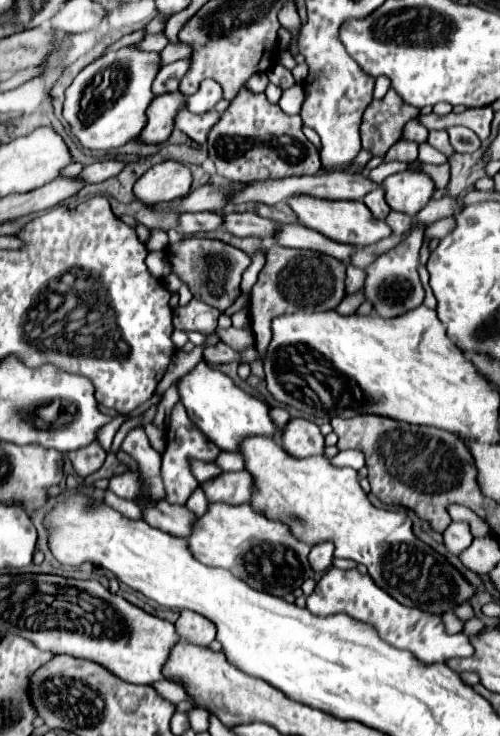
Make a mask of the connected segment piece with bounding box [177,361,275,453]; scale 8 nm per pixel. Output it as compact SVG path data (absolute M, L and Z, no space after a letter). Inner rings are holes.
M197 363L193 371L183 375L177 381L179 401L185 405L189 419L223 451L239 449L239 443L247 435L273 435L275 425L269 417L269 407L241 391L227 375L217 369L211 369L207 363Z

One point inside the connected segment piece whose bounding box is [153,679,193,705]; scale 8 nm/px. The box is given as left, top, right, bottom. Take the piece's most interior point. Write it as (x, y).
(172, 692)

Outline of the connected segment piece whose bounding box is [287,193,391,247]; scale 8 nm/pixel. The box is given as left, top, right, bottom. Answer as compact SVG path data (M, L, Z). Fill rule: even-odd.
M299 193L299 195L291 195L287 199L287 205L295 211L299 225L319 231L321 235L325 235L337 243L365 247L365 245L377 243L379 239L391 235L391 229L387 227L387 223L375 219L369 213L369 209L363 205L363 201L327 201L327 199L317 199L317 197Z

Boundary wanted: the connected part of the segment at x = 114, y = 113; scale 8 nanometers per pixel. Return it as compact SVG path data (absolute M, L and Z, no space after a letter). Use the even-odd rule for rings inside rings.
M127 45L117 51L107 51L103 57L89 63L69 85L65 93L65 107L63 107L63 117L65 121L69 121L71 131L79 139L79 143L91 151L109 151L137 137L147 125L147 107L155 99L151 85L159 69L161 69L161 55L151 51L141 51L137 45Z

